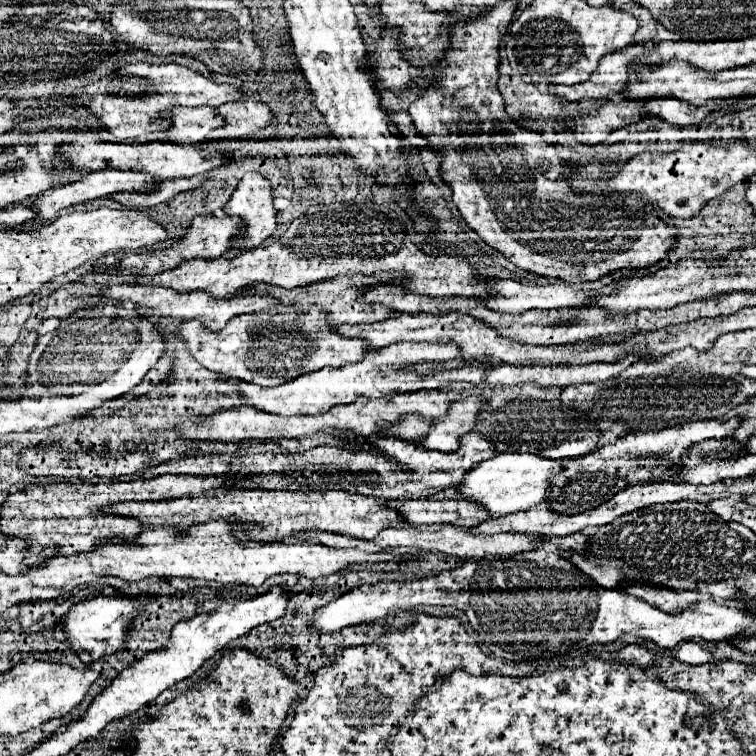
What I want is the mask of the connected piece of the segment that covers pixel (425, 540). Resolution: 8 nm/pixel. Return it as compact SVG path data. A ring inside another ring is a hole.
M406 525L406 527L396 527L396 529L384 529L376 537L376 541L360 541L354 537L344 537L344 535L332 535L332 533L302 533L294 537L296 541L316 541L328 547L336 549L346 549L346 547L356 547L366 553L378 553L384 549L398 549L398 547L408 547L408 549L418 549L418 551L432 551L432 553L446 553L452 557L472 557L472 559L482 559L488 555L516 555L524 551L534 551L542 547L544 537L540 535L526 535L526 533L498 533L498 535L480 535L472 533L468 527L456 527L456 525Z

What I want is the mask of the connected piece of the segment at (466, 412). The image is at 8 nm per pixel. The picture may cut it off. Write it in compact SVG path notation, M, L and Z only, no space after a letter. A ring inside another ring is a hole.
M466 397L466 399L454 401L450 405L448 415L434 419L432 429L424 439L424 447L432 451L442 451L442 453L458 451L460 439L476 427L484 405L486 403L480 397Z

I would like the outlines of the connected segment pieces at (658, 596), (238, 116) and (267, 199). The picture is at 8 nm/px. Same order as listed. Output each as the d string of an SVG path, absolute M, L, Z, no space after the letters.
M624 585L624 591L628 595L640 597L642 601L648 601L650 605L656 605L658 609L666 613L682 613L684 609L692 607L696 603L696 593L668 593L668 589L656 589L656 585Z
M240 99L240 101L232 101L228 105L220 105L216 109L216 113L226 117L228 125L224 129L216 129L216 133L212 133L212 137L208 137L208 141L238 139L238 137L244 137L258 129L264 129L274 121L274 113L270 111L270 107L266 103L254 101L254 99Z
M246 173L230 201L224 205L226 215L238 215L246 221L246 233L234 239L234 249L260 247L276 231L276 209L272 205L272 185L258 173Z

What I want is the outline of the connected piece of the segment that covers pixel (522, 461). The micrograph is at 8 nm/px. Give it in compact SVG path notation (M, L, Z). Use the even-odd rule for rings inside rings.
M504 453L496 455L480 465L474 465L468 477L464 477L460 491L464 499L484 505L494 517L514 511L526 511L548 499L550 483L562 473L562 459L546 459L534 453Z

